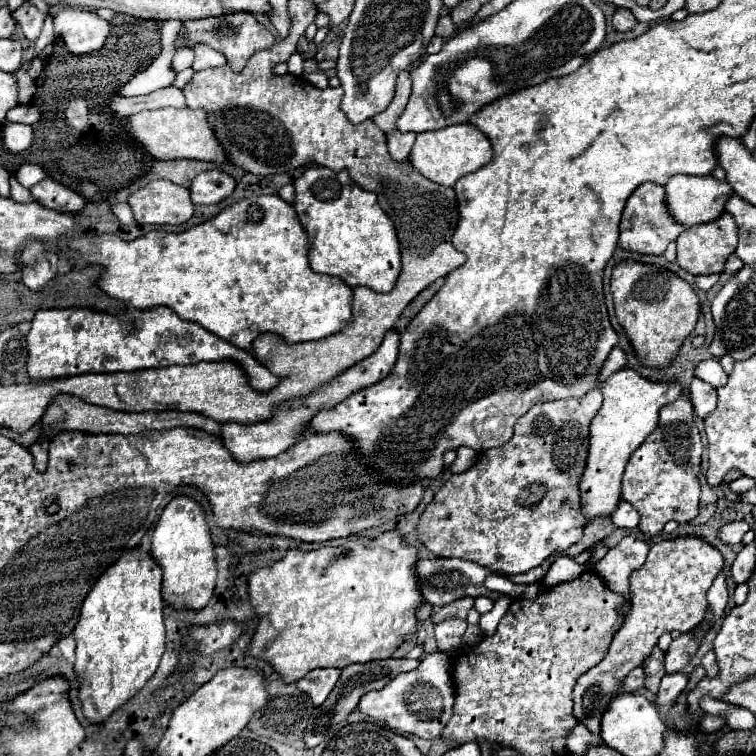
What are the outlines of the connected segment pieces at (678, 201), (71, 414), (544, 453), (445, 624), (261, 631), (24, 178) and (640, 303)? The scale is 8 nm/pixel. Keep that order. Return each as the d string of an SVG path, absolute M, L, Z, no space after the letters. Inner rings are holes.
M674 175L670 177L666 189L666 199L668 199L668 209L676 221L682 225L698 225L698 223L710 223L718 219L724 213L724 205L728 203L728 197L734 193L730 189L728 181L718 181L712 175L708 177L694 177L694 175Z
M60 395L54 399L54 403L48 407L46 415L42 417L42 439L36 441L30 447L30 453L34 455L34 465L42 473L48 467L48 447L52 439L62 431L82 431L82 433L120 433L120 435L134 435L150 429L174 429L174 427L194 427L202 429L212 435L220 435L220 423L198 415L198 413L182 413L182 411L148 411L148 413L126 413L126 411L112 411L104 407L94 407L84 401L80 401L74 395Z
M600 387L592 389L592 393L586 393L584 397L580 399L560 399L560 401L550 401L550 403L538 403L534 405L524 417L518 419L516 423L516 429L514 429L514 435L508 443L504 443L502 447L496 447L496 449L488 449L484 453L478 455L476 463L460 473L460 475L452 475L444 487L434 495L434 501L426 507L424 515L420 517L420 523L418 523L418 539L426 545L428 551L432 551L436 557L458 557L458 559L466 559L466 561L474 561L482 567L488 567L490 571L494 573L500 573L500 575L512 575L512 573L526 573L538 565L542 565L550 555L558 553L558 551L564 551L568 549L570 545L574 545L580 537L582 537L582 531L584 531L584 513L582 513L582 507L580 507L580 491L578 491L578 479L584 471L584 463L586 463L586 455L588 455L588 427L594 419L594 415L600 411L602 407L602 393L600 393Z
M444 619L436 625L436 643L438 649L444 653L450 653L452 649L460 647L462 635L466 631L466 621L464 619Z
M396 531L382 533L372 541L346 541L340 547L320 547L316 551L290 549L288 555L272 567L248 573L250 605L260 621L246 655L268 661L284 683L296 683L316 667L344 669L352 663L390 659L394 651L416 633L418 621L414 609L422 601L414 577L416 561L416 549L408 547Z
M22 165L16 171L18 183L22 183L26 189L30 189L36 183L40 183L44 177L46 177L46 171L42 167L38 167L38 165Z
M628 259L612 271L612 297L616 319L622 325L638 361L652 369L668 369L698 321L700 299L696 291L666 269Z

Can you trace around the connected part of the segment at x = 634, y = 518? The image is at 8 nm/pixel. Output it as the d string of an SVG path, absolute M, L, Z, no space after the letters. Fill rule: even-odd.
M620 501L618 509L612 515L612 523L620 529L634 529L634 527L638 527L638 513L630 503Z

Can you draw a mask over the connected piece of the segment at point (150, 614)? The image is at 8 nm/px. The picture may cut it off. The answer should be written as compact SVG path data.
M140 547L122 555L104 575L96 581L88 597L84 599L80 621L72 631L76 639L76 679L78 699L88 723L104 723L116 709L138 693L146 681L156 673L160 657L164 653L164 599L162 599L162 569L150 553L142 553Z

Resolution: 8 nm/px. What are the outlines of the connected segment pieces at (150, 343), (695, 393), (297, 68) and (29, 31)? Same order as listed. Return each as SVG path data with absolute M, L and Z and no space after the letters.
M156 307L146 311L130 308L114 317L90 309L38 311L32 321L32 329L26 335L26 343L28 343L26 367L32 379L58 379L58 377L70 377L88 371L114 373L114 371L158 369L170 365L190 365L200 361L232 359L234 363L240 363L254 391L268 393L280 383L276 375L264 369L244 349L238 349L228 341L220 341L220 337L208 333L198 323L182 321L168 307Z
M690 387L696 415L702 419L716 407L716 387Z
M298 52L293 53L287 62L288 73L296 77L301 76L303 73L303 63L303 57Z
M28 1L16 9L12 13L12 17L18 21L18 25L22 27L22 33L28 41L36 41L40 31L42 31L42 25L44 25L44 19L46 19L46 13L42 13L36 7L32 7Z

